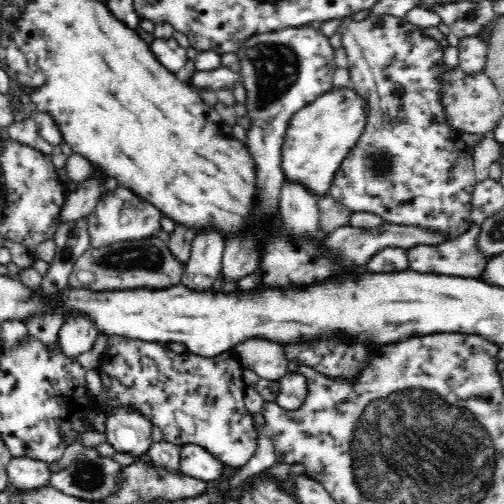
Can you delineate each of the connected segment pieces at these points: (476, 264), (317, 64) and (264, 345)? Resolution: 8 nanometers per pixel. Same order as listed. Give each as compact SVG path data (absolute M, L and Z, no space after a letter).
M476 226L436 246L418 245L406 248L408 268L422 274L447 274L478 279L489 260L476 249L478 236L479 226Z
M303 25L302 27L289 27L285 30L277 31L276 33L264 33L264 34L255 34L250 38L247 38L246 41L243 42L243 45L235 52L240 59L241 70L240 73L244 78L244 89L246 89L246 97L245 107L247 108L246 116L251 120L251 127L247 130L247 141L245 144L248 147L250 156L252 157L252 162L254 167L256 167L256 190L253 191L252 198L252 206L249 208L254 208L254 212L256 212L256 218L248 218L250 214L246 215L244 218L243 226L238 231L233 231L225 240L225 249L222 257L222 270L221 274L223 275L224 283L231 281L238 281L239 279L247 276L248 274L252 274L256 272L256 268L260 266L261 258L263 254L266 252L260 252L260 250L266 250L267 240L271 239L272 228L276 226L275 218L276 215L279 214L280 205L279 200L281 197L281 190L285 184L284 173L281 172L280 168L280 148L282 148L282 142L284 142L284 134L288 125L290 124L291 118L298 112L300 109L303 109L304 106L310 104L312 101L316 100L316 98L320 98L327 94L328 92L333 91L333 81L334 72L338 69L334 64L334 52L335 49L330 45L329 37L322 34L320 30L316 30L314 27L309 25Z
M264 340L244 341L243 344L235 346L234 351L239 354L244 368L253 370L259 378L278 380L287 373L288 358L280 343Z

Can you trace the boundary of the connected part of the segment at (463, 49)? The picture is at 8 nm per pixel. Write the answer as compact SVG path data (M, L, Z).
M470 35L460 39L459 68L466 76L478 75L485 70L487 61L488 44L478 35Z

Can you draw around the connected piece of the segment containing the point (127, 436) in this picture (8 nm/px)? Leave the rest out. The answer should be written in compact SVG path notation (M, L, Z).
M114 409L105 422L105 436L118 453L140 458L152 448L152 423L146 417L126 409Z

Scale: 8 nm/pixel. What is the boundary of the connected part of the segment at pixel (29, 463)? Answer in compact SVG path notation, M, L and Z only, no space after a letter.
M13 457L7 465L9 482L20 489L32 489L36 486L48 486L51 470L46 462L32 458Z

